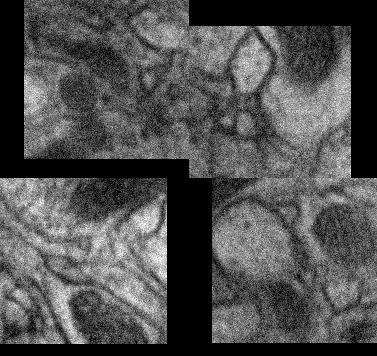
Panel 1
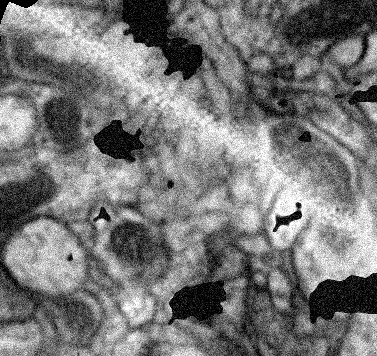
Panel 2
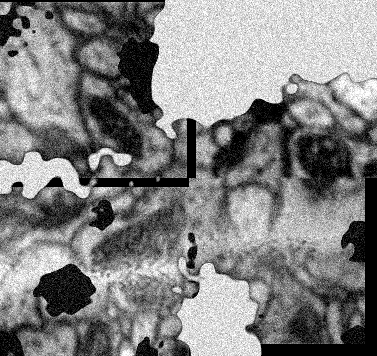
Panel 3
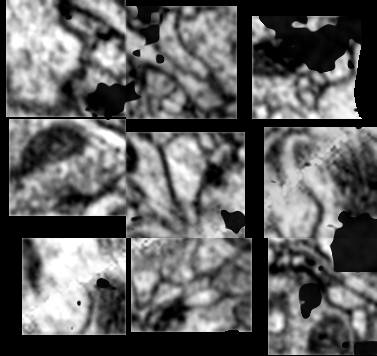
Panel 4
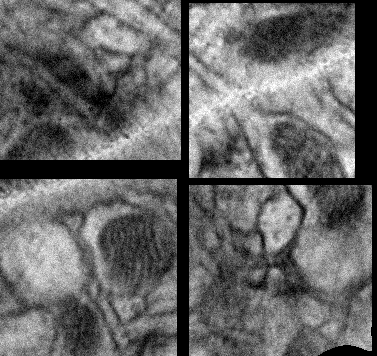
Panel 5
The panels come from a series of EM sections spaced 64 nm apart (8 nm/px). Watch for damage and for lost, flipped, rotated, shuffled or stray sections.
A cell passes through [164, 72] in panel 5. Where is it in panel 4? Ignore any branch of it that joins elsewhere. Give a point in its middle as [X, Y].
[158, 86]

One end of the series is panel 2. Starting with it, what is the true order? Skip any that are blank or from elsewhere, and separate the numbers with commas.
2, 1, 5, 4, 3

